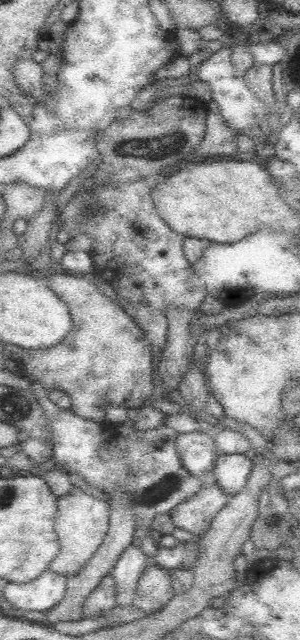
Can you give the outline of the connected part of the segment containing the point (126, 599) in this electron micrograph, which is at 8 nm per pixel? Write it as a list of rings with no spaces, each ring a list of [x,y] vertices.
[[[130,545],[122,557],[118,559],[116,567],[112,569],[114,589],[116,589],[116,605],[118,607],[132,607],[140,575],[148,565],[148,557],[140,547]]]

